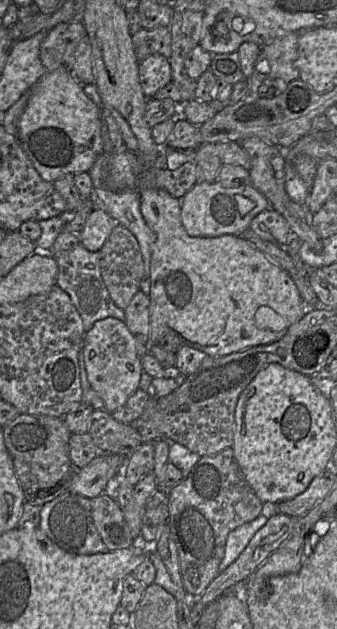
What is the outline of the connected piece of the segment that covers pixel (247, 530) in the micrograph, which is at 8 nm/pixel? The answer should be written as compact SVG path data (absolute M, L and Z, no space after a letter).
M264 504L261 514L258 517L235 528L228 534L224 556L219 565L219 572L224 571L239 557L255 533L267 522L273 513L272 509L265 508Z

